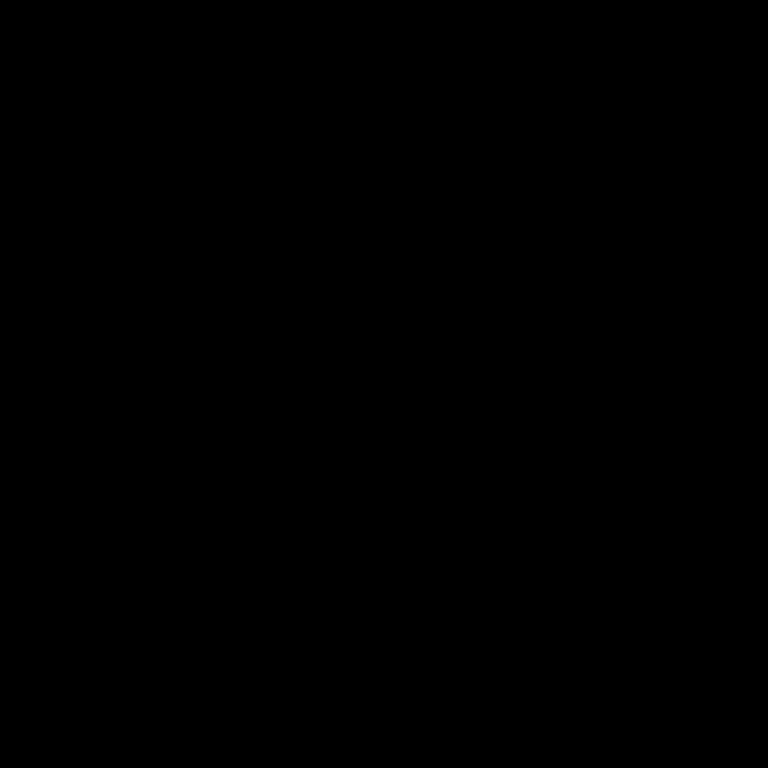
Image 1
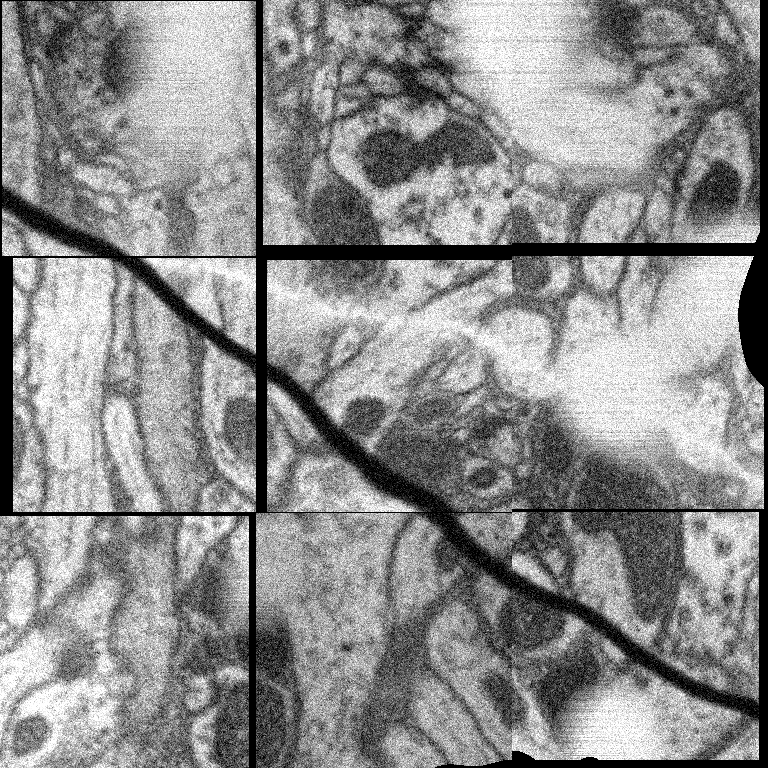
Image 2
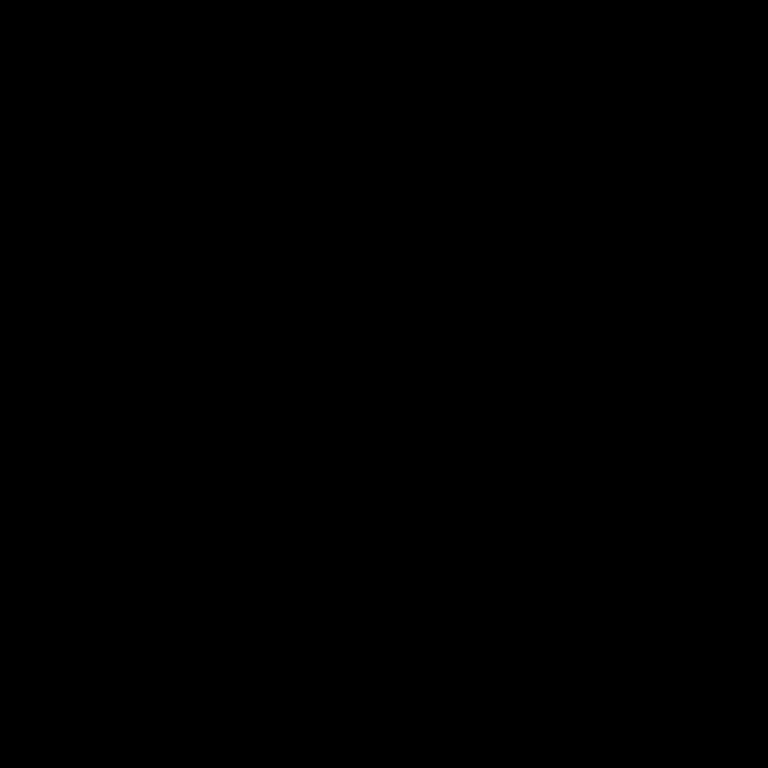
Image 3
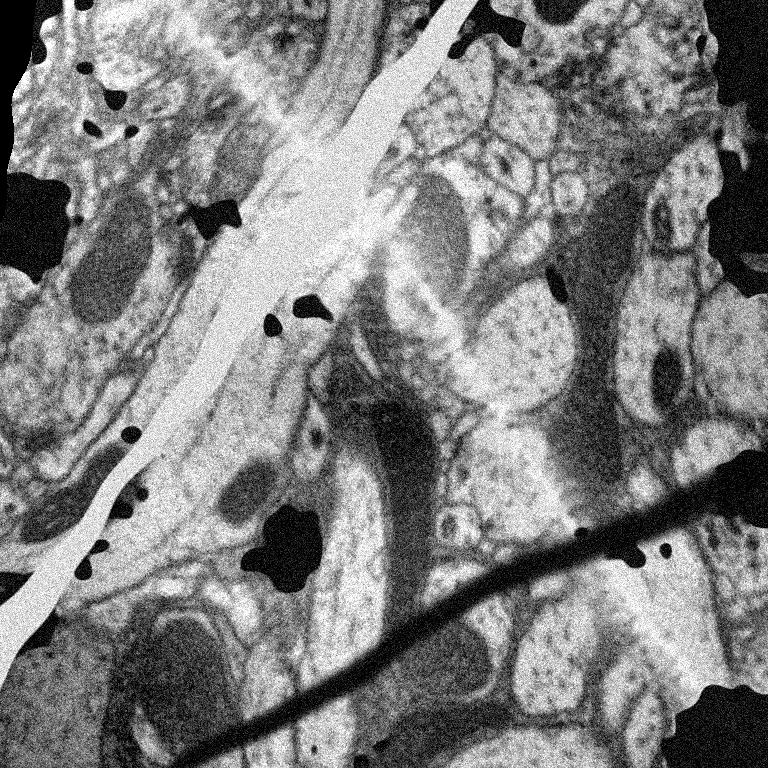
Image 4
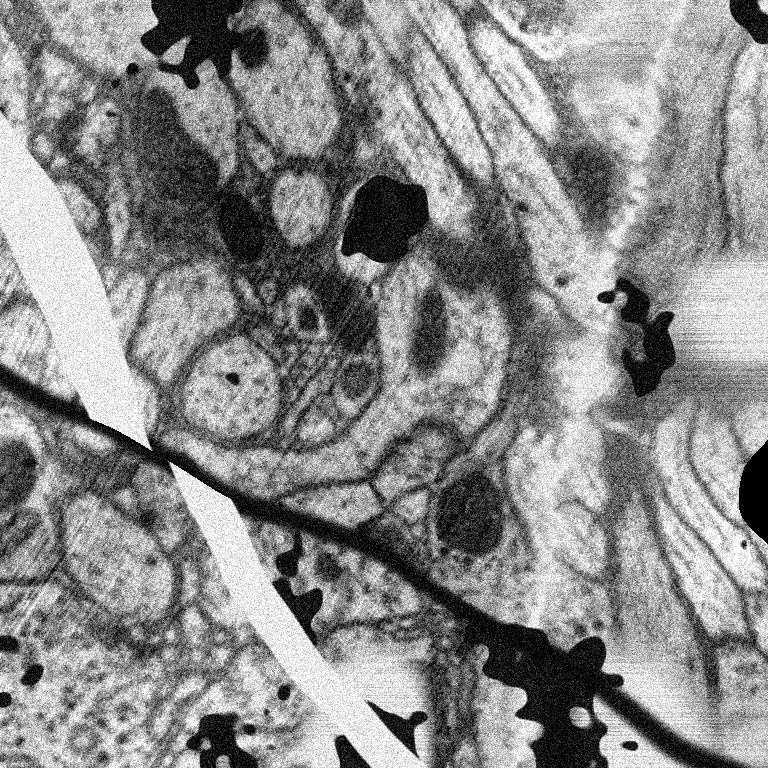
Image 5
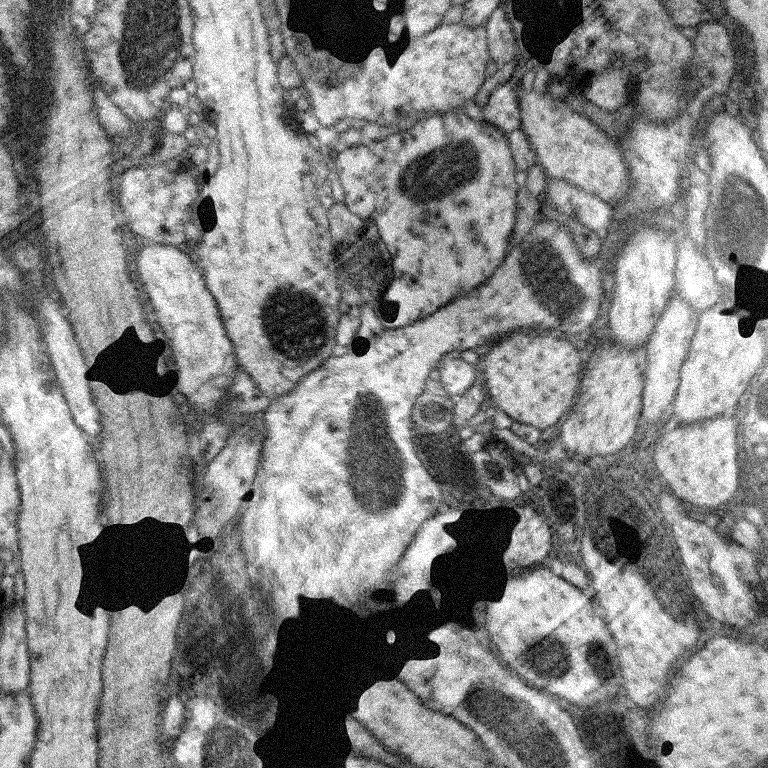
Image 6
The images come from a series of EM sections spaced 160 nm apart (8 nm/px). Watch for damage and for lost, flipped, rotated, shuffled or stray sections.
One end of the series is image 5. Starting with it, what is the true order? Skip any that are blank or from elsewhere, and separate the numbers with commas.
5, 6, 2, 4

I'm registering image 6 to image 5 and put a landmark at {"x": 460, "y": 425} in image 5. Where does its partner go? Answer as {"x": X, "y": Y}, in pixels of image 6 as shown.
{"x": 315, "y": 387}

